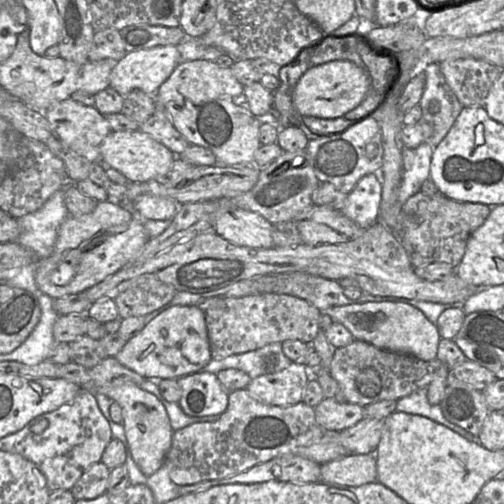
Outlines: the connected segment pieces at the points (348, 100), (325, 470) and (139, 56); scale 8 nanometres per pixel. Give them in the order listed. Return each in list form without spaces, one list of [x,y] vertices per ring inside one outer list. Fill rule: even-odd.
[[[345,60],[327,62],[310,67],[299,79],[293,92],[294,107],[301,116],[343,117],[359,106],[369,88],[370,78],[364,69]]]
[[[347,454],[320,465],[321,482],[339,487],[357,487],[377,481],[373,454]]]
[[[175,45],[129,52],[115,63],[109,86],[123,97],[135,89],[154,95],[180,62]]]

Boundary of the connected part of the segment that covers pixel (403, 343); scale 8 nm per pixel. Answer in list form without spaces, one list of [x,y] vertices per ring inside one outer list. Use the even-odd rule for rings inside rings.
[[[368,302],[332,307],[320,312],[328,315],[333,323],[346,327],[355,340],[370,343],[379,349],[409,354],[424,361],[437,359],[441,340],[438,328],[412,305],[402,302]]]

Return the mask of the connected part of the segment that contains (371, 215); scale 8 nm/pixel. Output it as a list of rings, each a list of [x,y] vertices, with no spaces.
[[[381,171],[365,175],[347,194],[341,212],[361,228],[367,229],[378,221],[382,188]]]

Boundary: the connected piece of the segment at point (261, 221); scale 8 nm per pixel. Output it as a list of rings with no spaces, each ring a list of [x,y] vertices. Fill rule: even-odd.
[[[230,208],[218,216],[214,231],[237,246],[273,248],[272,228],[273,224],[256,212]]]

